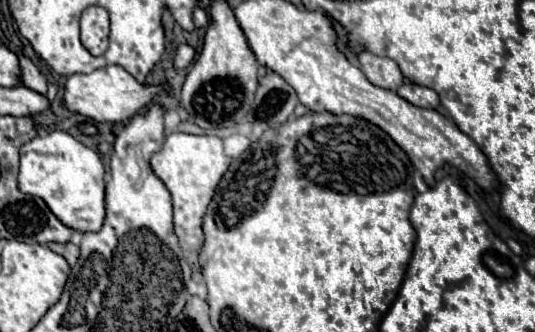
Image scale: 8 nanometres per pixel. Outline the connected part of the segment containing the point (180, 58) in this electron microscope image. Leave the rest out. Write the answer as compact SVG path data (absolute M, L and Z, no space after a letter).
M181 44L181 46L177 48L177 52L175 52L173 66L175 66L175 68L187 68L193 58L195 58L195 50L193 50L189 44Z

